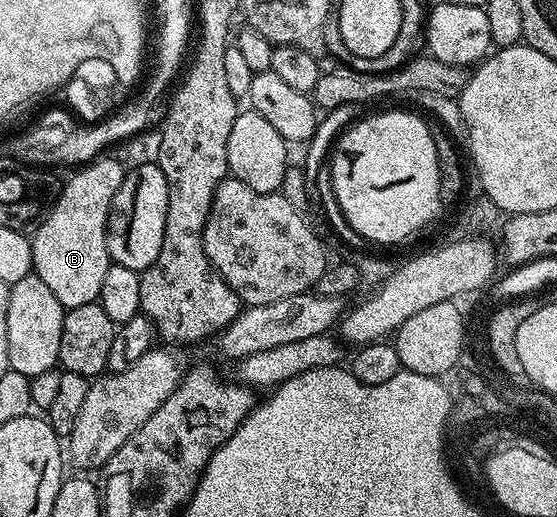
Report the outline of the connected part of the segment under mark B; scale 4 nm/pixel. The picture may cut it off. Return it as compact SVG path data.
M100 156L84 164L78 171L72 172L75 174L68 179L67 186L64 189L62 186L58 190L55 204L51 207L51 214L31 237L31 264L34 276L39 277L41 283L46 283L49 291L53 291L53 295L57 295L64 310L81 307L90 301L98 301L101 282L105 280L105 271L109 271L109 267L113 264L107 253L107 217L111 213L113 195L123 182L125 165L107 156Z

